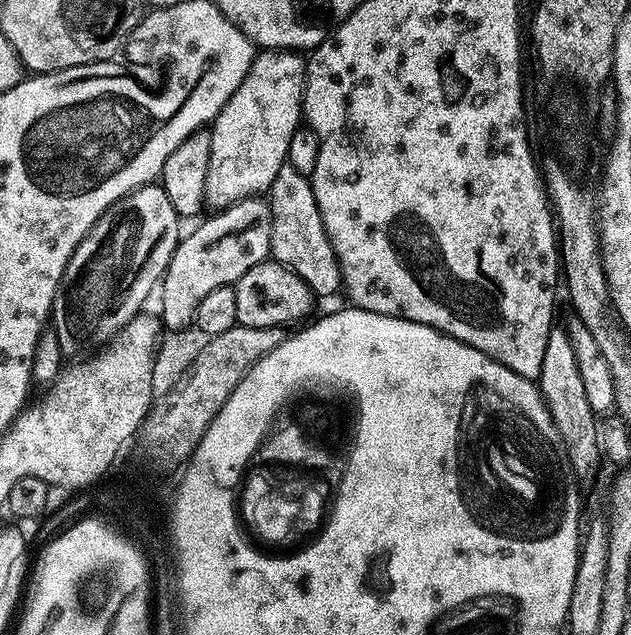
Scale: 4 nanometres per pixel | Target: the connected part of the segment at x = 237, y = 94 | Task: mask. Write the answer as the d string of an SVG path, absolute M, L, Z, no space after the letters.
M264 50L253 59L242 86L230 94L226 106L210 125L210 166L206 170L204 203L209 209L225 210L240 200L250 200L267 193L278 178L278 170L288 159L290 140L302 124L304 106L304 74L306 60L292 50Z

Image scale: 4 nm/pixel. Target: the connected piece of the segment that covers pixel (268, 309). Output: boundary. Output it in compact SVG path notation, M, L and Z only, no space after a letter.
M271 258L264 260L258 266L250 266L250 270L242 274L242 278L234 287L238 294L236 322L239 327L287 329L288 324L299 325L311 317L308 315L312 312L314 297L304 279Z

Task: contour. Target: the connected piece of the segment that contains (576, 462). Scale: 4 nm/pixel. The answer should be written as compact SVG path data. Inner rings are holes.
M553 326L550 330L550 338L546 338L546 355L542 358L542 370L538 387L542 398L543 405L550 410L550 418L554 418L554 427L558 430L558 434L562 438L564 448L568 452L568 462L572 466L572 471L578 477L588 480L602 465L602 457L600 455L600 447L598 446L598 438L596 437L596 426L598 423L597 413L592 411L590 401L586 398L586 389L582 386L582 378L578 371L578 362L574 358L574 350L570 347L570 340L563 327Z

